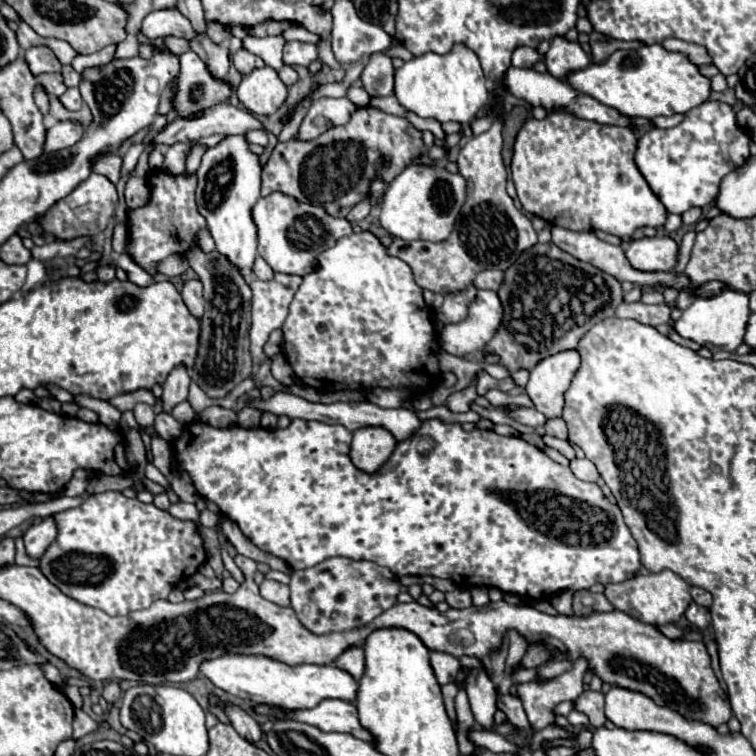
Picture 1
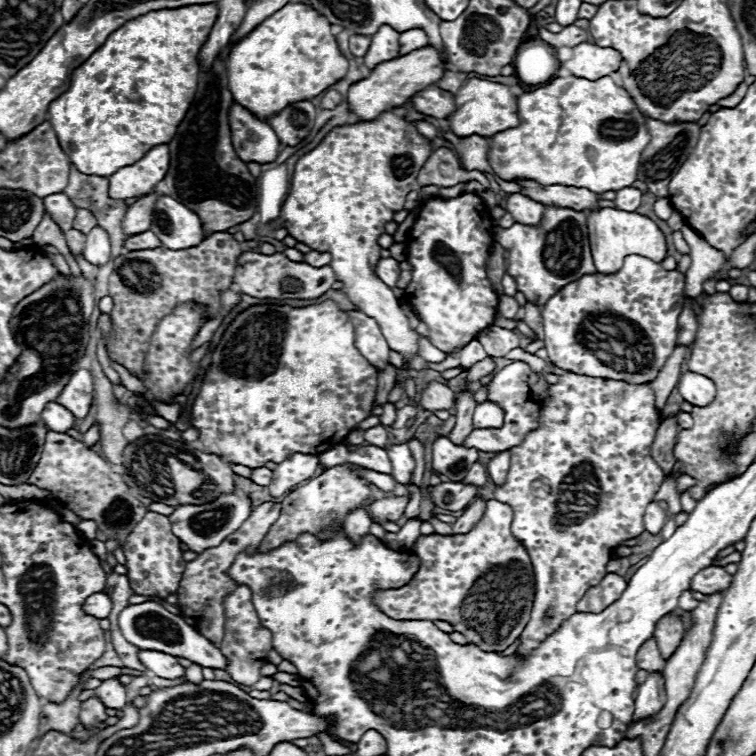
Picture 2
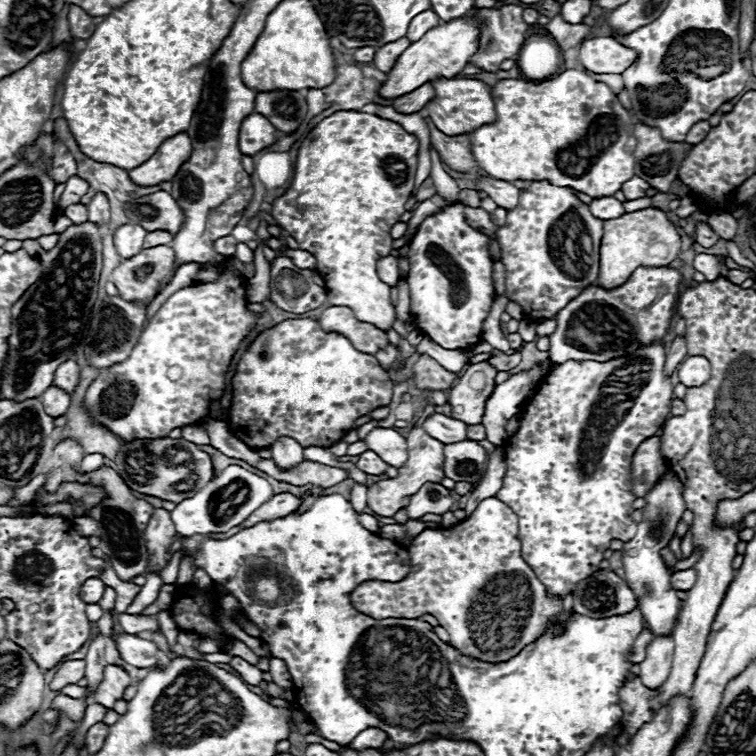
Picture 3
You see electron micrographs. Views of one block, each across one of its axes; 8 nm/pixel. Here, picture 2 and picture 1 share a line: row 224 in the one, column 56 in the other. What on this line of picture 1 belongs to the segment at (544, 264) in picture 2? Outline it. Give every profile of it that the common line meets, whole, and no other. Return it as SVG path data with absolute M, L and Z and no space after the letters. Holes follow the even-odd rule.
M104 492L88 496L78 508L52 514L58 536L40 558L42 574L66 596L100 608L110 616L126 616L134 610L144 610L160 598L168 598L170 590L184 578L190 578L204 562L206 550L200 536L200 526L192 520L178 520L154 504L126 498L120 492Z

